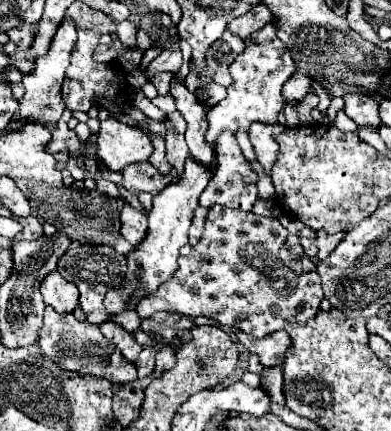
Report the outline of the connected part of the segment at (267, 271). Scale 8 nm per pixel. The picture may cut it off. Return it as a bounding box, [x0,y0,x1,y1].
[138,205,324,337]

